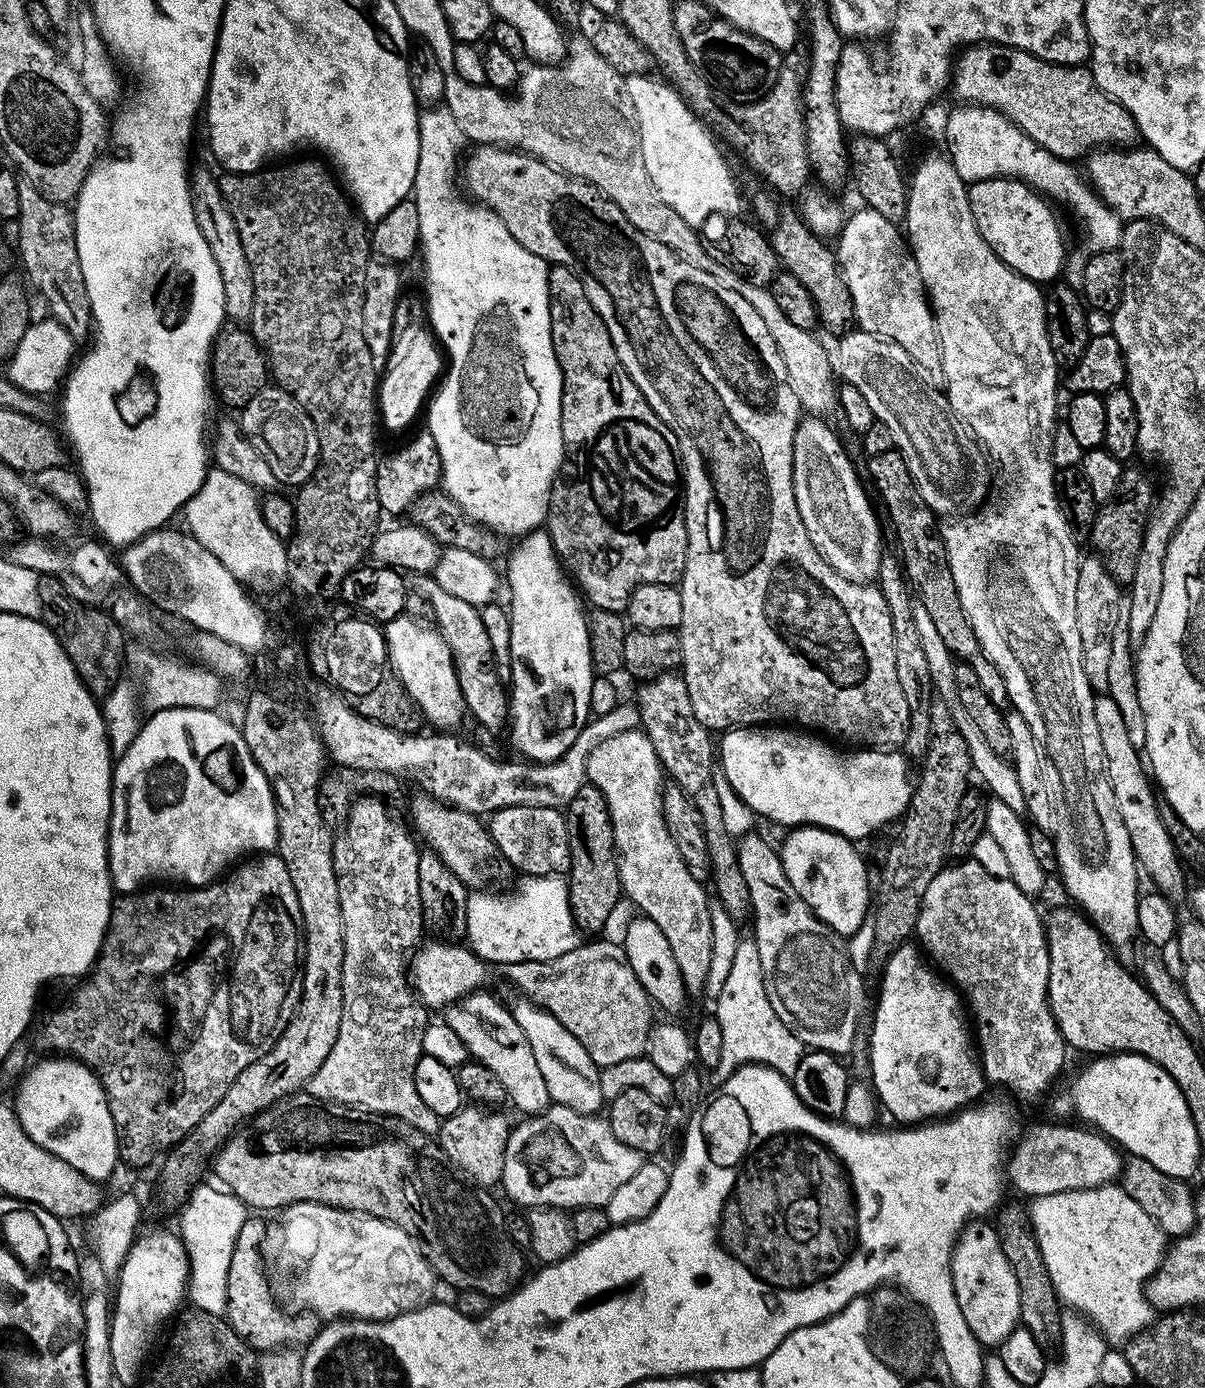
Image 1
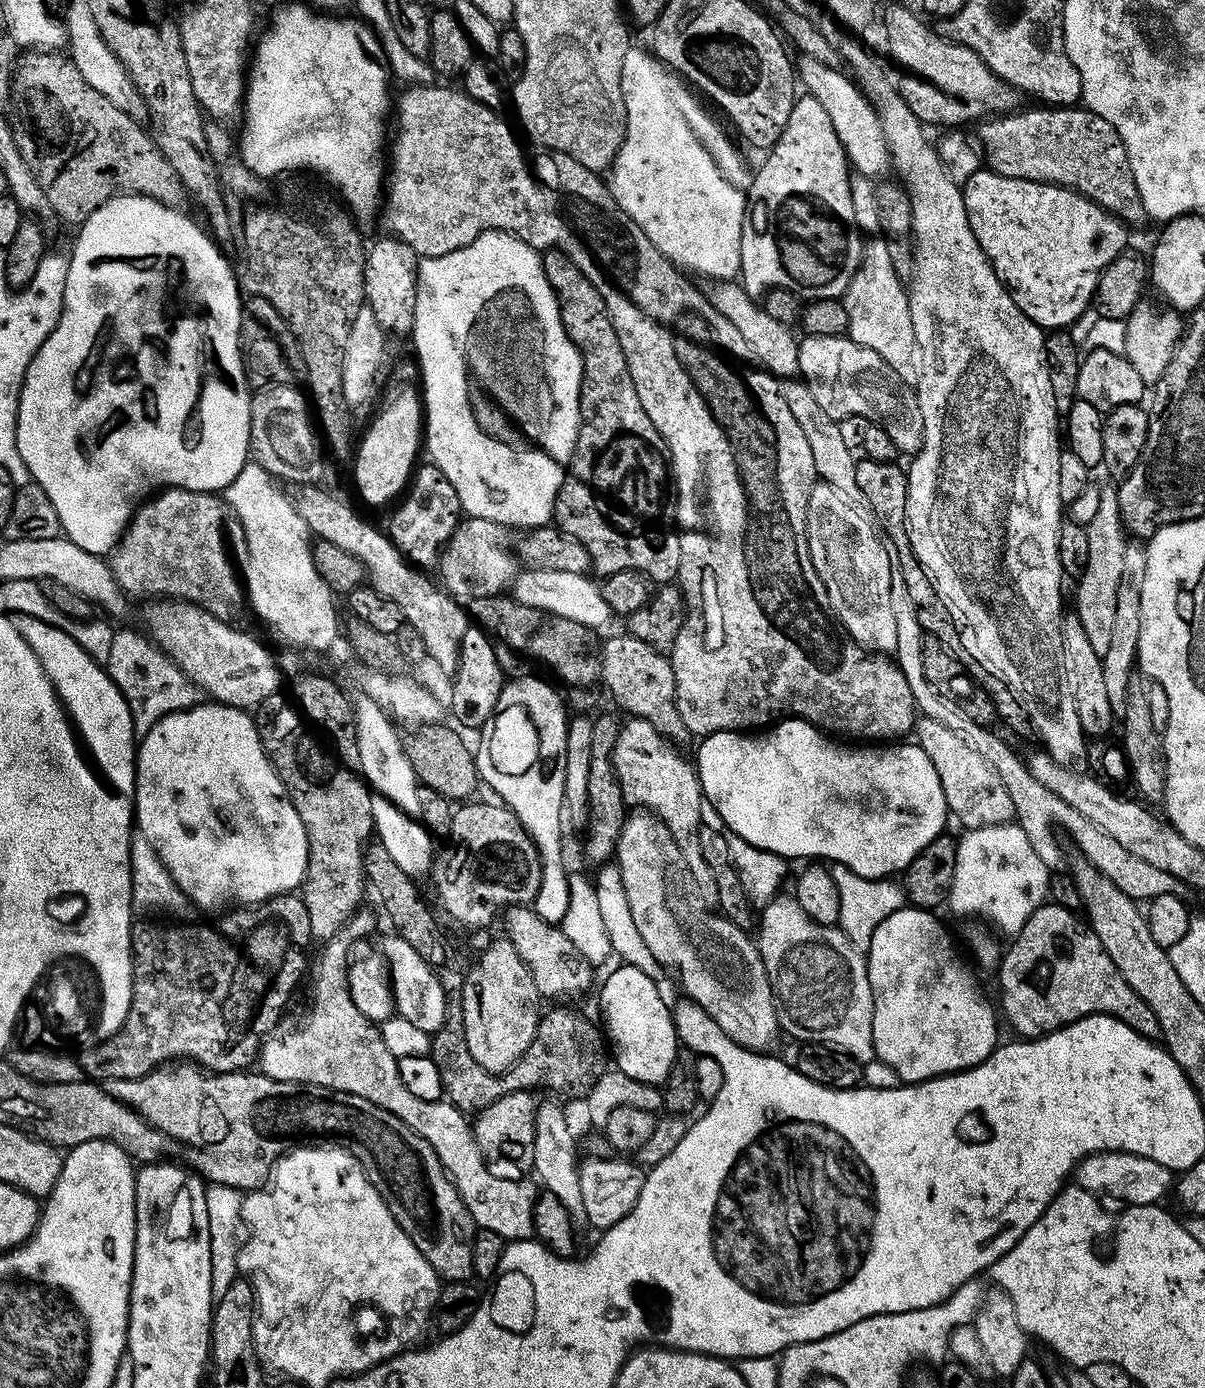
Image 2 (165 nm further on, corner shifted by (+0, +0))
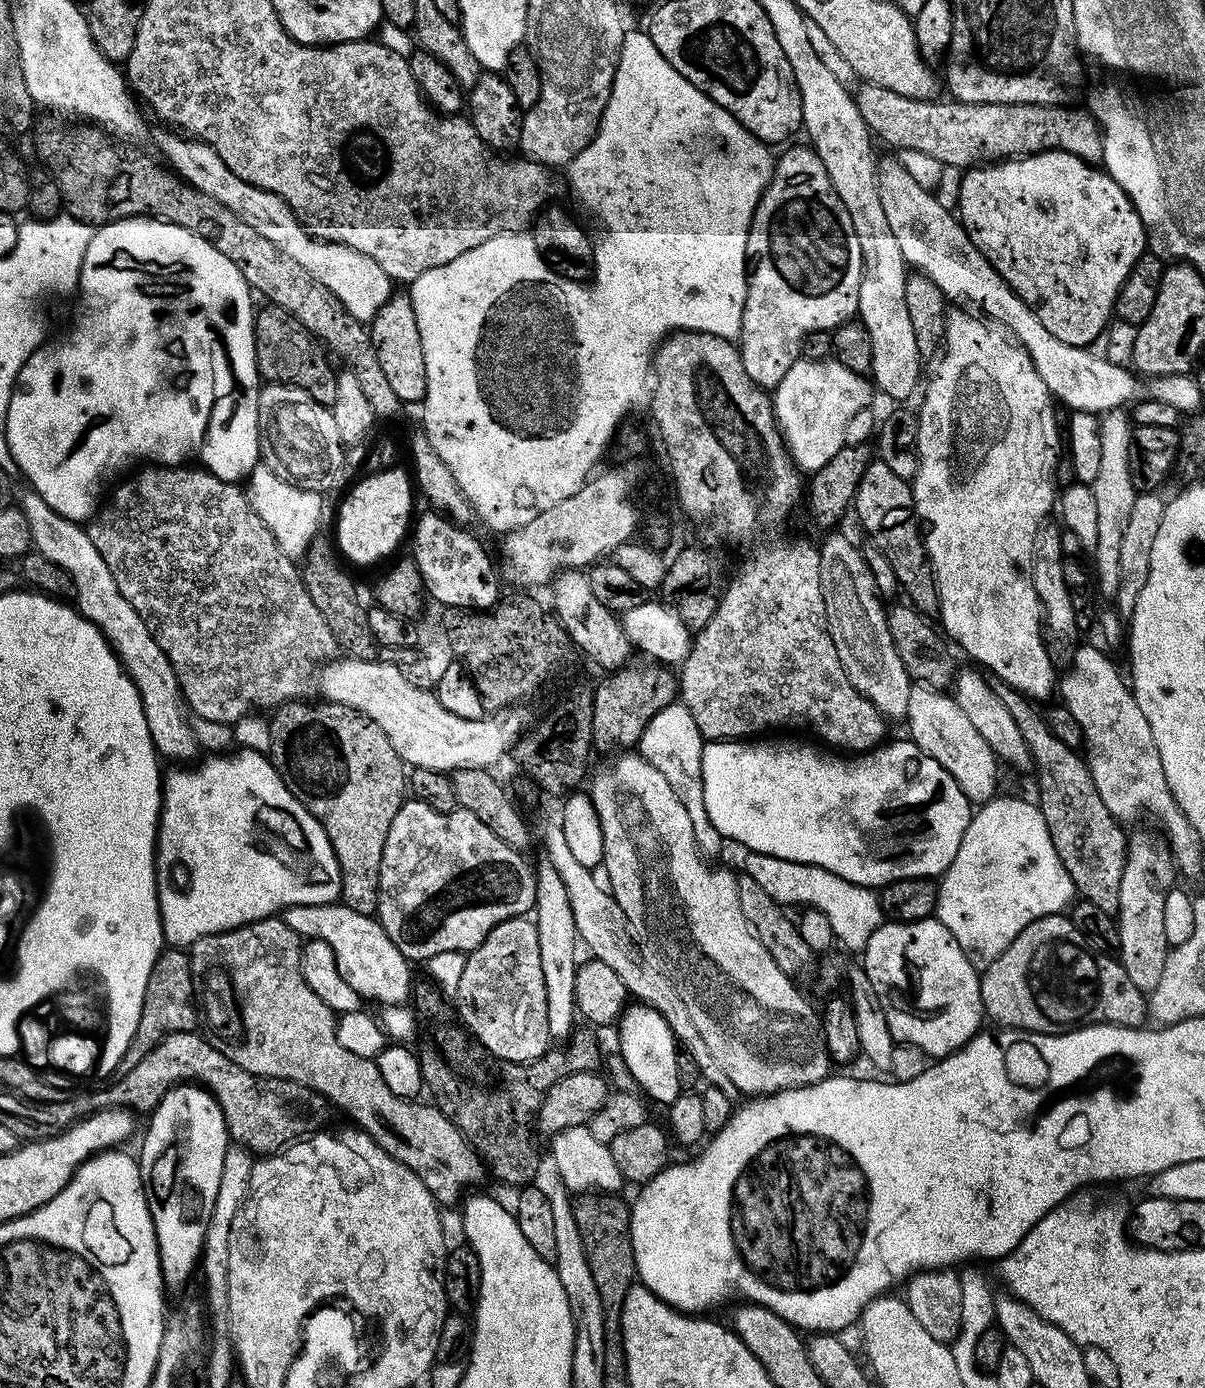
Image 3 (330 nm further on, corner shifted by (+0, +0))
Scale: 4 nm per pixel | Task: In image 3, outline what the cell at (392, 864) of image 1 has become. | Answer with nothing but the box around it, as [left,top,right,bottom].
[188,916,486,1205]

